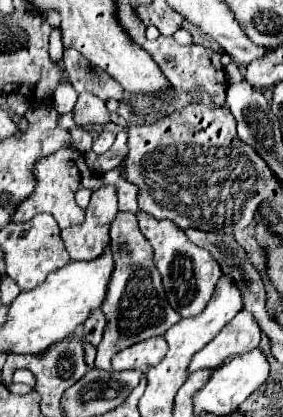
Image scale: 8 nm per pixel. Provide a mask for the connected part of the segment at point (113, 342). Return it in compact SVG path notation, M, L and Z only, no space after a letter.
M120 212L116 216L114 224L110 226L110 240L114 244L126 244L126 248L116 254L116 268L114 268L114 274L112 274L112 280L108 286L106 302L102 304L102 312L108 322L104 328L104 338L96 352L94 368L112 372L112 358L120 350L124 350L136 342L142 342L146 338L164 334L172 324L176 324L180 320L180 314L176 314L166 300L166 294L164 294L164 288L160 282L160 274L152 262L152 248L138 228L136 214Z

